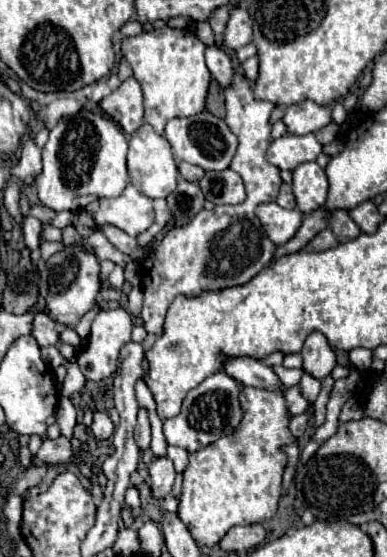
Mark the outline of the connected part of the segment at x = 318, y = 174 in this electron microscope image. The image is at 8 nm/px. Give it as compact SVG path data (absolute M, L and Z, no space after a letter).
M302 163L294 169L294 197L302 213L310 213L326 203L328 177L318 163Z

